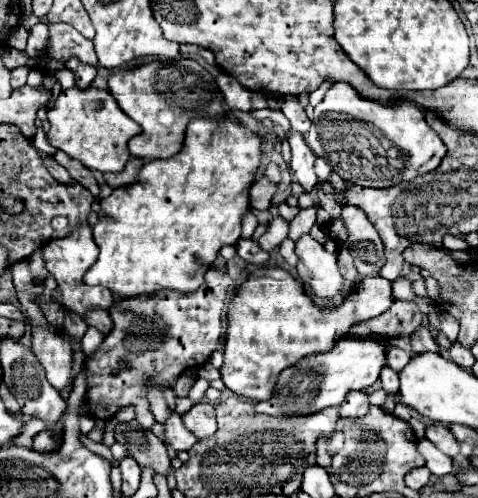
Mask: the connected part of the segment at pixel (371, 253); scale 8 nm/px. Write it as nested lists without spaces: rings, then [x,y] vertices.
[[[356,206],[342,208],[344,228],[348,230],[348,250],[352,250],[354,266],[360,276],[378,276],[380,268],[384,266],[384,250],[380,236],[364,210]]]

